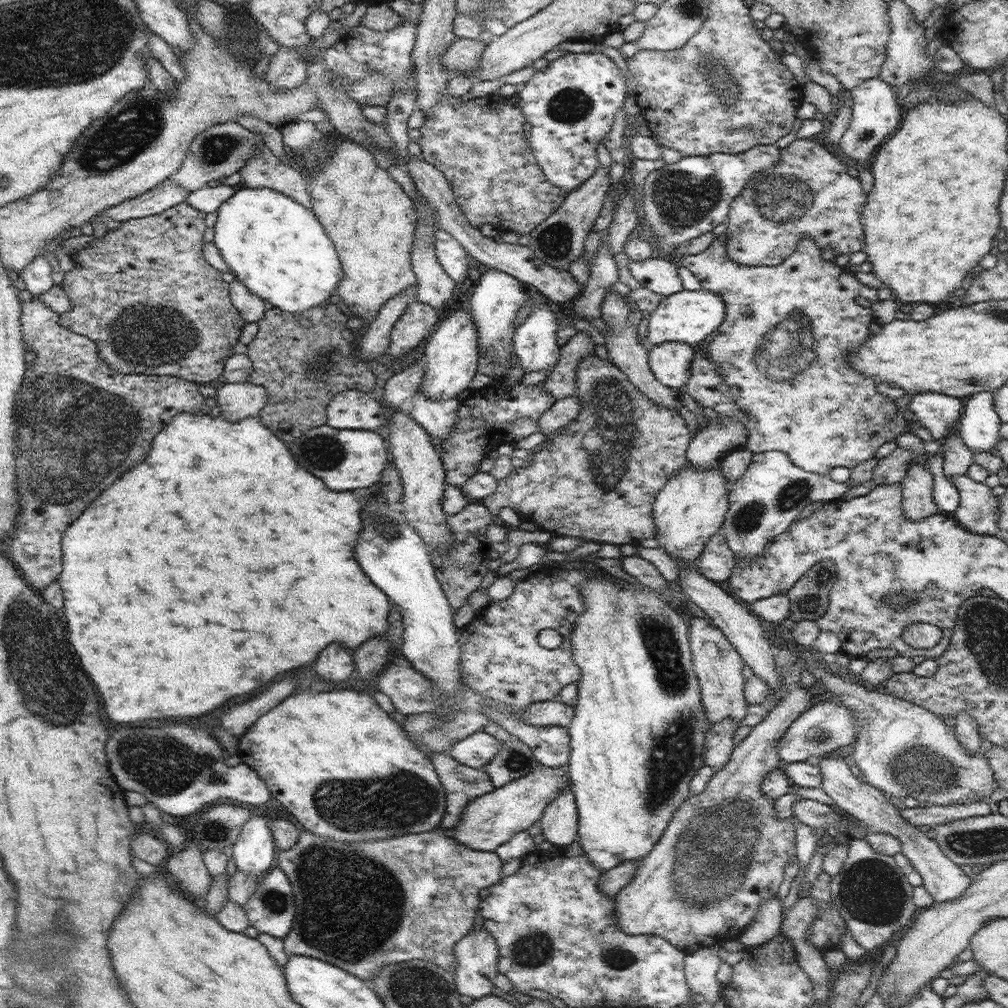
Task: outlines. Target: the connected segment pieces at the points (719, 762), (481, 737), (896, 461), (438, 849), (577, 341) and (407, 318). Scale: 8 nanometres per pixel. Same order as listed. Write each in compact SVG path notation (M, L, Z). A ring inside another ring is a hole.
M726 718L711 726L710 731L704 737L704 764L718 771L730 761L732 750L737 744L734 734L736 721Z
M480 731L460 740L449 753L458 763L478 769L491 763L500 754L502 746L504 744L494 736Z
M898 446L890 455L879 459L873 472L873 481L877 485L895 482L901 484L911 464L918 460L919 458L912 451Z
M306 829L301 831L298 840L290 850L278 852L278 867L280 867L289 878L294 900L296 916L295 923L290 928L290 932L283 938L283 945L286 952L290 954L304 954L304 956L314 956L324 962L334 964L338 968L346 969L346 972L354 973L358 978L369 982L376 973L387 964L404 962L407 960L427 960L433 962L443 969L454 972L458 963L455 959L455 944L468 934L474 926L474 918L479 910L481 901L478 894L482 888L489 888L493 884L498 884L502 880L502 860L496 856L496 852L474 851L467 846L463 846L456 839L447 837L436 830L428 832L408 833L396 838L386 838L386 840L368 840L368 842L334 842L334 840L324 840L319 834L312 834Z
M578 331L561 347L559 359L543 383L555 400L577 394L576 369L585 356L595 354L594 349L594 341L584 331Z
M419 301L406 307L404 315L398 319L390 333L391 343L387 348L390 356L399 358L402 354L408 354L426 336L430 336L440 321L439 315L432 306Z

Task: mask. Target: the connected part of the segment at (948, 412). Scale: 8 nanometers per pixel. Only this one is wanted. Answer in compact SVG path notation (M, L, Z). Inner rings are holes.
M923 392L912 396L908 410L916 420L930 430L934 440L946 439L947 430L958 428L959 418L964 408L964 399L942 394L941 392Z

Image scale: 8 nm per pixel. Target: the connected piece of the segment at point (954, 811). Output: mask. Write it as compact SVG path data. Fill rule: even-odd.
M982 800L952 805L932 806L928 804L926 808L904 808L899 813L908 824L916 827L928 825L933 828L936 825L948 824L958 819L986 816L991 813L991 809L986 800Z

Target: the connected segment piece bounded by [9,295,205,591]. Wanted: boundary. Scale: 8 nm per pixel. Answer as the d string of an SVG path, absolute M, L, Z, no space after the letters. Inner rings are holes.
M40 295L33 296L30 302L21 302L20 322L23 340L33 348L37 359L27 363L24 380L14 401L17 491L21 511L9 546L12 562L26 584L42 591L62 572L61 540L64 531L104 488L148 456L152 438L176 414L203 413L200 407L205 397L198 391L199 384L176 376L130 375L114 371L102 360L96 343L63 327L59 323L59 315L40 301Z

